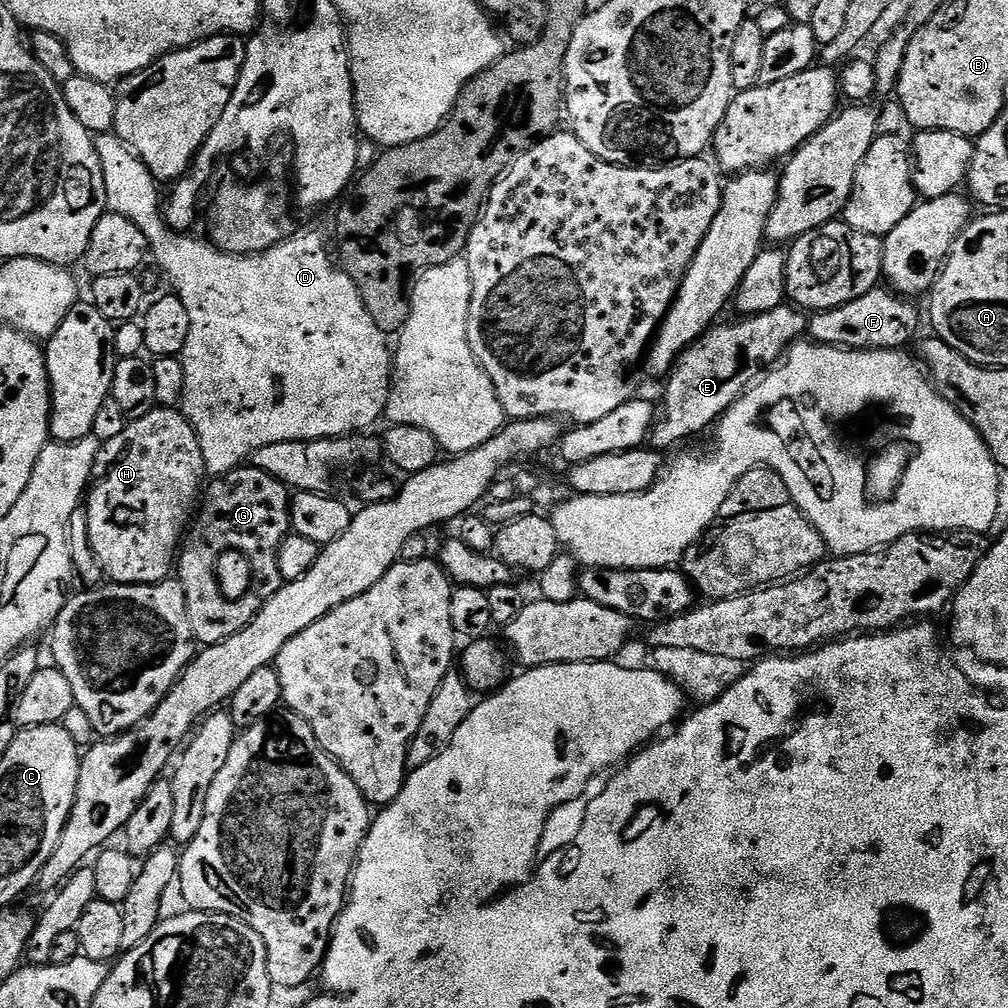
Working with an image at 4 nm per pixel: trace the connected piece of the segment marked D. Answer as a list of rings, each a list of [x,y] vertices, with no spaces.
[[[100,134],[95,137],[98,158],[102,162],[102,178],[106,178],[106,198],[108,208],[122,214],[122,218],[130,218],[136,222],[138,230],[146,234],[151,259],[158,260],[164,266],[164,272],[172,283],[171,291],[186,306],[190,314],[190,338],[186,338],[186,346],[182,353],[182,370],[186,374],[186,386],[182,390],[180,404],[188,421],[198,434],[198,442],[202,446],[204,470],[209,477],[225,476],[241,467],[262,446],[274,446],[278,442],[294,442],[295,440],[332,440],[335,436],[350,436],[363,433],[371,424],[376,424],[388,411],[388,399],[392,389],[392,369],[394,352],[390,347],[389,337],[372,320],[366,310],[362,294],[358,286],[328,257],[324,249],[324,240],[316,232],[293,234],[281,244],[275,244],[265,252],[249,252],[246,256],[235,256],[217,248],[207,239],[195,240],[192,234],[184,235],[176,232],[164,221],[161,185],[152,176],[152,171],[140,161],[140,157],[128,147],[125,140],[115,134]]]

